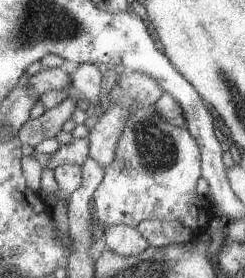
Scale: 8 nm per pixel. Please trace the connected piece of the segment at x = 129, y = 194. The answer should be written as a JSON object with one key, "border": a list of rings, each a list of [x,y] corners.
{"border":[[[122,96],[118,104],[128,112],[128,122],[118,142],[116,159],[108,166],[104,181],[94,194],[94,208],[99,219],[98,223],[101,226],[116,224],[137,228],[140,222],[156,218],[156,220],[180,222],[182,226],[190,228],[194,235],[207,231],[215,216],[215,210],[210,207],[210,200],[198,193],[198,184],[203,178],[204,168],[202,148],[196,136],[187,128],[170,124],[160,112],[156,112],[155,105],[142,104],[138,98]]]}

